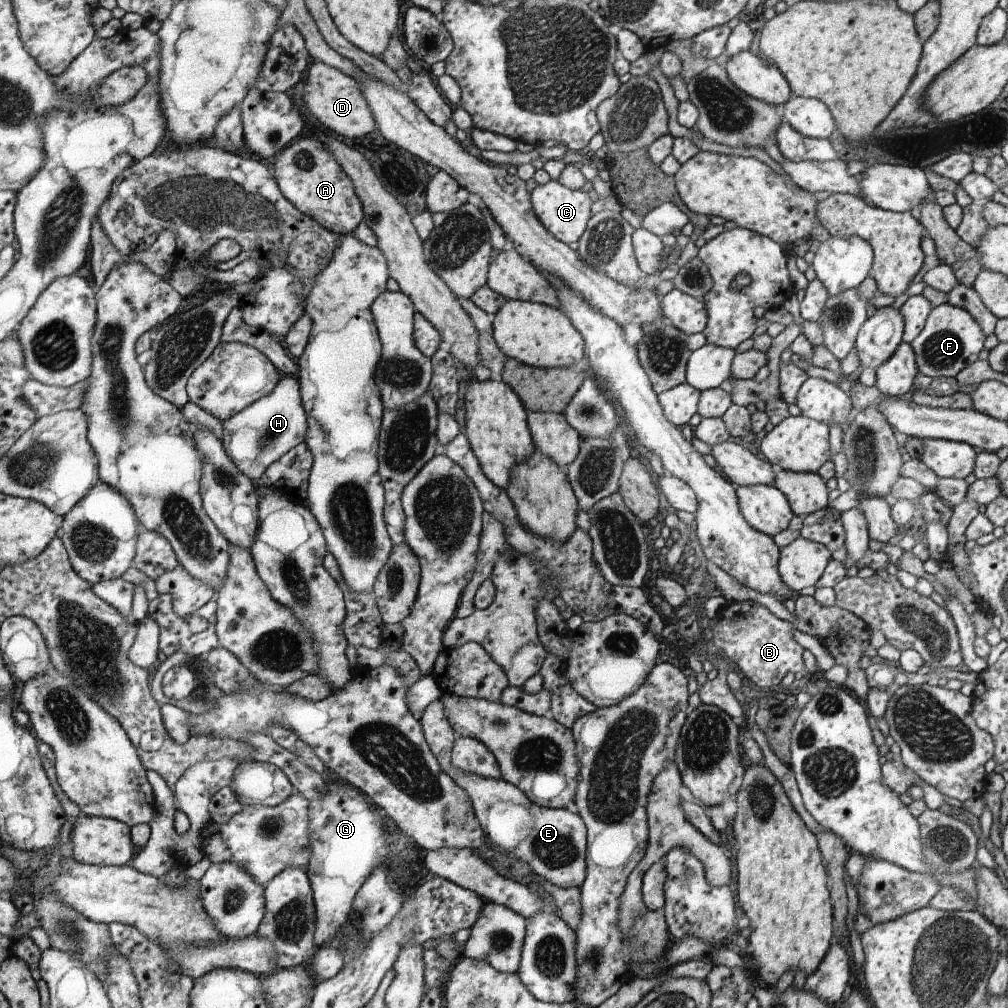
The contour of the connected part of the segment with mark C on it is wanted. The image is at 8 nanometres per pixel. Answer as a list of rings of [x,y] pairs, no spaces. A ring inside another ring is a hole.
[[[550,180],[546,184],[534,188],[531,193],[531,201],[534,203],[535,213],[540,222],[560,241],[575,245],[582,234],[586,232],[592,200],[588,193],[582,192],[582,189],[572,190],[560,181]]]

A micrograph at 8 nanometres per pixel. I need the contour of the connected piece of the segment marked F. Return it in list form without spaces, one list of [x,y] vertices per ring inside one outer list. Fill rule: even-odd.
[[[942,303],[933,307],[924,328],[911,342],[918,370],[932,378],[955,377],[960,370],[974,364],[984,348],[985,332],[978,321],[966,310]]]

